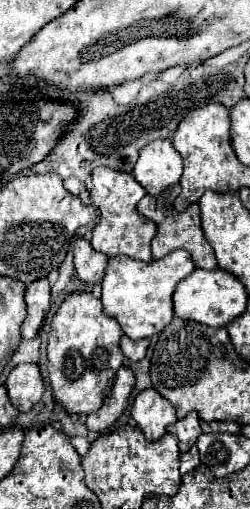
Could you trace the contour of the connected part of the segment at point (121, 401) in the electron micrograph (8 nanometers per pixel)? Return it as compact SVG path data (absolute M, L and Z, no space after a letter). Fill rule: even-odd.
M122 367L116 373L114 387L108 393L108 397L104 399L104 405L98 411L86 415L86 427L90 431L104 431L104 429L108 429L122 415L122 411L128 407L128 399L130 399L134 383L136 381L134 381L132 371Z

